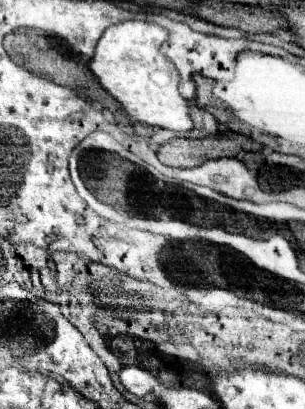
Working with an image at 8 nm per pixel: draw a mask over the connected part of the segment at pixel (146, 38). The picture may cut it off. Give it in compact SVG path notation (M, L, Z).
M126 20L104 30L98 40L96 52L90 60L90 70L100 84L122 104L132 122L144 122L158 128L176 132L190 132L194 122L190 120L188 100L180 94L180 74L172 60L160 52L160 46L168 40L168 30L154 22Z

